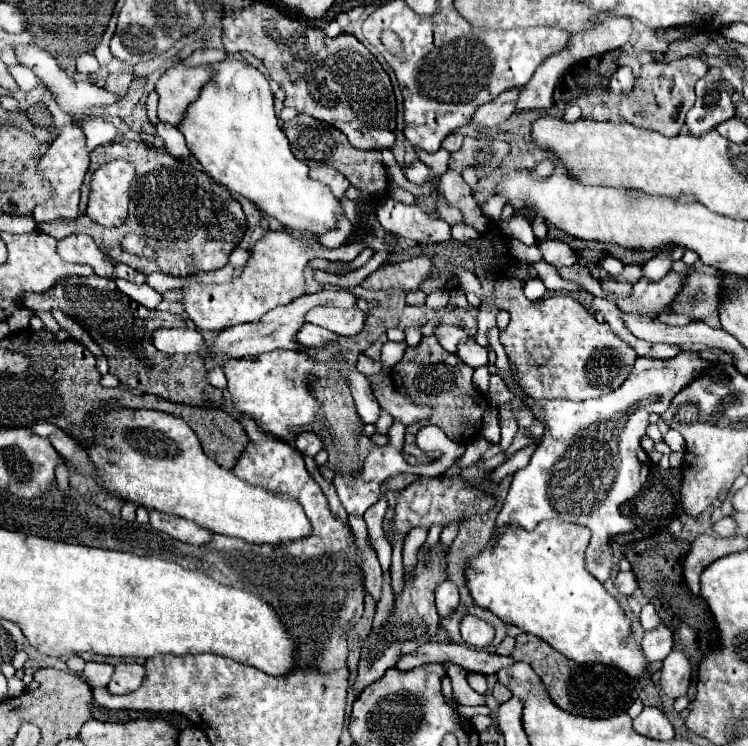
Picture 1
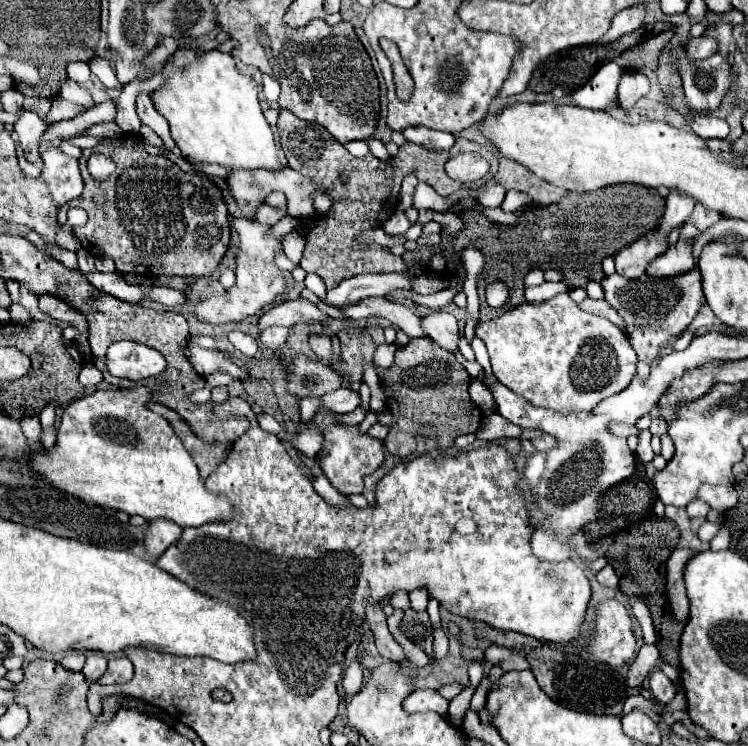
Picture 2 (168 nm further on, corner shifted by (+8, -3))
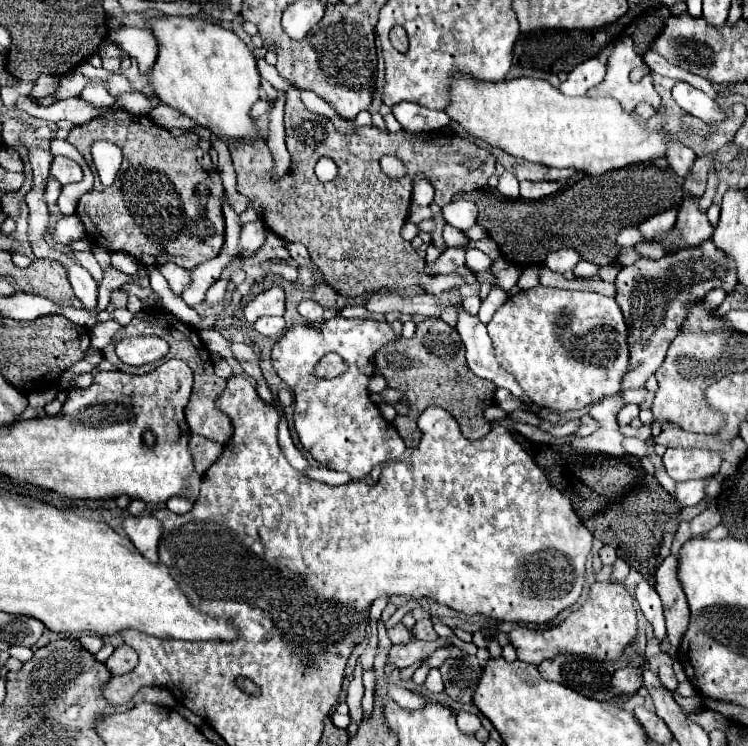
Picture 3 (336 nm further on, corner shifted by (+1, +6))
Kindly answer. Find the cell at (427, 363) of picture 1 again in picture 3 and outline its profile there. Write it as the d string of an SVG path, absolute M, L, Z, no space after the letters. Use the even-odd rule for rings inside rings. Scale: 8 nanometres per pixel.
M429 317L421 321L411 339L399 337L391 345L379 349L379 353L375 355L375 363L381 369L381 375L387 379L389 387L401 387L401 385L407 387L405 397L401 401L409 407L409 411L393 419L393 425L407 447L419 445L421 431L417 427L417 419L431 405L451 411L463 435L467 435L469 439L479 439L489 433L491 423L483 417L483 413L489 405L493 405L493 393L497 387L491 381L483 381L467 373L463 341L457 329L447 325L443 319Z

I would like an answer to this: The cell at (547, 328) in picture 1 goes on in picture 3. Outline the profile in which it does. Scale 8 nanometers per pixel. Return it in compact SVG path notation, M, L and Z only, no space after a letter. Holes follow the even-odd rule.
M537 285L509 297L497 309L487 329L499 365L517 379L525 395L535 405L557 413L583 409L601 397L617 395L619 377L627 373L627 327L623 313L613 297L591 291L565 291Z

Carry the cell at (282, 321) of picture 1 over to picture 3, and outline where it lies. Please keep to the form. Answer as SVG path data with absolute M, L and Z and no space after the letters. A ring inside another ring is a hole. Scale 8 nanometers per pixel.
M447 247L433 265L425 265L425 273L431 277L453 273L455 269L465 265L465 253L467 253L465 247Z

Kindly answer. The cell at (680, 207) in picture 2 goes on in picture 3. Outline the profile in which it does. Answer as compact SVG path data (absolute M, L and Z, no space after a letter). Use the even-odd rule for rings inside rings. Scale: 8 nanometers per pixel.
M669 141L665 155L667 155L665 159L667 159L667 163L671 165L671 169L673 169L679 177L687 177L691 165L693 165L693 161L695 161L693 149L685 147L685 145L679 143L679 141Z

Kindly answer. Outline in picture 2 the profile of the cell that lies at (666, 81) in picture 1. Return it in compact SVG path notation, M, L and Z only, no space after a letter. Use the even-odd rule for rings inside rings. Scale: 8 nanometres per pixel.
M700 36L700 38L692 38L686 46L686 54L690 60L704 60L708 56L712 56L716 52L716 42L712 38Z

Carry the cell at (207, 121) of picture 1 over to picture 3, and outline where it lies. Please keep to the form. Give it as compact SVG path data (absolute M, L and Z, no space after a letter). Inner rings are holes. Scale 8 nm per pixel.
M161 15L161 17L145 19L145 25L155 33L155 39L159 45L157 61L149 71L151 73L149 79L155 85L155 91L163 103L179 109L183 115L197 121L199 127L209 129L217 137L229 137L231 141L243 141L243 137L247 141L257 141L263 137L249 115L251 105L259 99L257 63L251 49L233 31L227 31L199 17Z

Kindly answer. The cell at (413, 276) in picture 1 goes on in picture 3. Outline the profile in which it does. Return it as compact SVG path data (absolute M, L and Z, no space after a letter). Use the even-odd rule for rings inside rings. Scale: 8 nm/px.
M289 91L285 101L285 143L291 155L291 169L277 181L271 179L271 171L273 171L271 151L266 147L265 141L229 143L231 161L237 173L237 191L249 199L259 201L263 209L263 223L281 239L303 243L313 263L321 269L321 273L329 281L329 285L335 287L341 295L349 295L349 297L375 293L383 289L405 289L411 285L421 285L419 271L423 269L425 259L411 247L409 241L401 237L401 227L407 221L411 205L411 179L415 173L423 171L429 175L429 179L435 185L434 202L439 207L451 203L453 195L457 193L485 187L487 179L495 173L495 157L487 149L481 149L463 137L457 135L447 137L439 133L413 135L403 129L399 133L389 133L389 131L381 131L375 125L359 127L353 133L343 133L335 129L331 119L309 111L301 103L295 91ZM383 155L395 155L397 159L401 159L405 165L405 177L401 179L387 177L379 167L379 159ZM319 157L331 157L337 165L337 177L329 183L321 183L315 177L313 167L319 161ZM465 159L479 159L481 167L477 171L467 171L463 167Z

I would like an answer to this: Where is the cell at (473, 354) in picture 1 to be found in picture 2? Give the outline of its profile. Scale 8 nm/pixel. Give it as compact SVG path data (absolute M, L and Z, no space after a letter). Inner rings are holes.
M434 312L426 318L422 318L422 326L426 334L438 342L444 350L450 354L458 352L458 342L460 342L460 326L458 320L452 314L446 312Z

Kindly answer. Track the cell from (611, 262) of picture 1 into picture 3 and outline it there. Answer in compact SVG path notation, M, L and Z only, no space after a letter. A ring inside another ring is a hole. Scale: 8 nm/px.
M625 227L625 229L621 231L621 235L617 237L619 247L633 247L633 245L639 243L641 239L643 239L643 235L641 235L639 227Z

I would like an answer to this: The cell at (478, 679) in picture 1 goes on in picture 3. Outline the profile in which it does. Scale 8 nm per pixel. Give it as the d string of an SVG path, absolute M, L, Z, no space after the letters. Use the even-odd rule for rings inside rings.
M431 669L423 685L425 685L425 689L427 689L429 693L441 693L441 691L443 691L443 679L441 679L439 669Z

